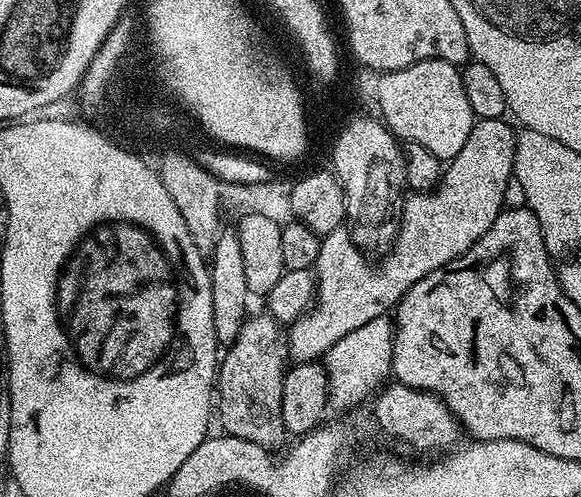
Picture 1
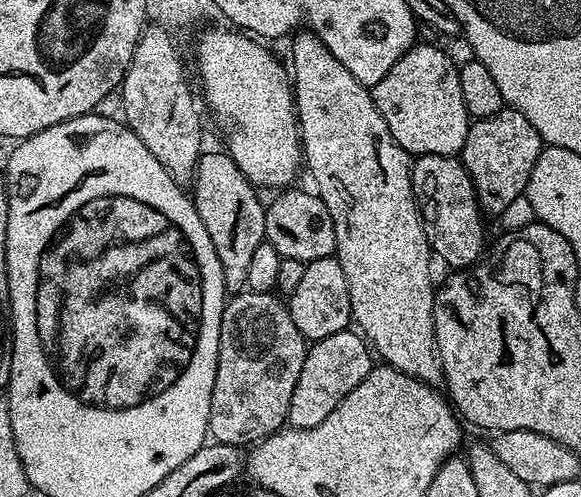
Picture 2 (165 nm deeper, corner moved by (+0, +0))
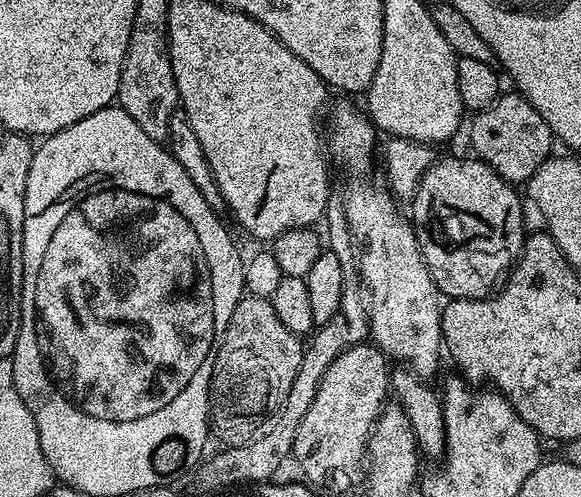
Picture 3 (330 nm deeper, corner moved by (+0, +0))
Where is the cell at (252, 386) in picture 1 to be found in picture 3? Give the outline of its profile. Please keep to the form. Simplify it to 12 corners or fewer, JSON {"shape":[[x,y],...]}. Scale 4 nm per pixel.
{"shape":[[240,299],[216,349],[210,432],[255,440],[288,403],[301,337]]}

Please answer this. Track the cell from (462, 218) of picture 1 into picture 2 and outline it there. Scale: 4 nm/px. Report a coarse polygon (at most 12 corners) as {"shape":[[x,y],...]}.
{"shape":[[513,108],[469,123],[462,163],[489,217],[525,195],[541,147]]}

